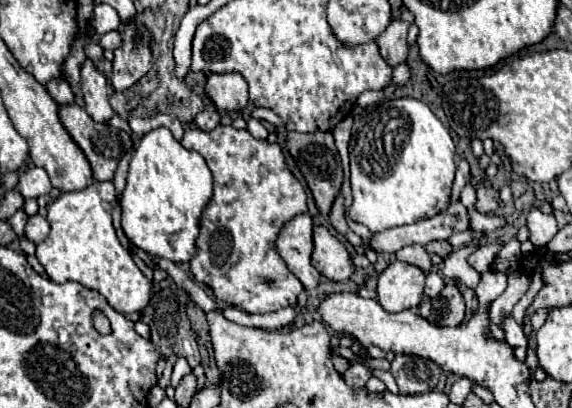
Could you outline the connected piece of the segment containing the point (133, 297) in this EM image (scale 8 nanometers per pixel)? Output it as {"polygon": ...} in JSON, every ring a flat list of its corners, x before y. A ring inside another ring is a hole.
{"polygon":[[93,182,83,190,77,192,65,192,61,194,51,206,49,206,49,214,47,214,47,222,51,226,49,236,37,246,37,260,43,264,47,276,53,282,79,282,89,290,99,292,111,308,115,308,121,314,129,314,129,312,137,312,141,308,147,306,149,298,151,298,151,280,137,268,137,264,133,262,133,256,127,248,121,246,121,242,117,240,117,234,113,232,113,224,111,224,111,200,115,198,115,186,113,182]]}

